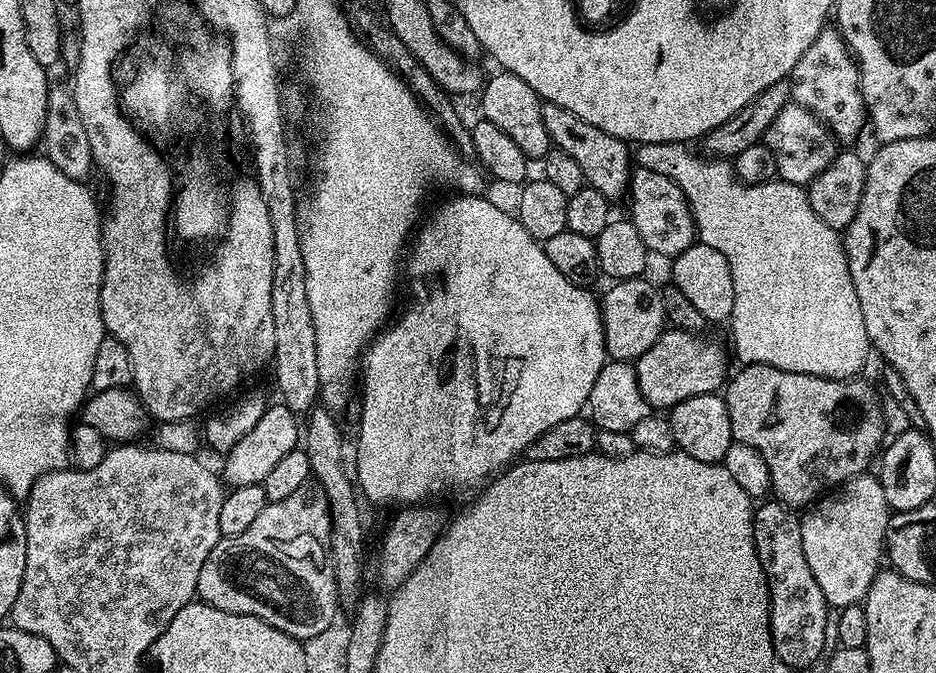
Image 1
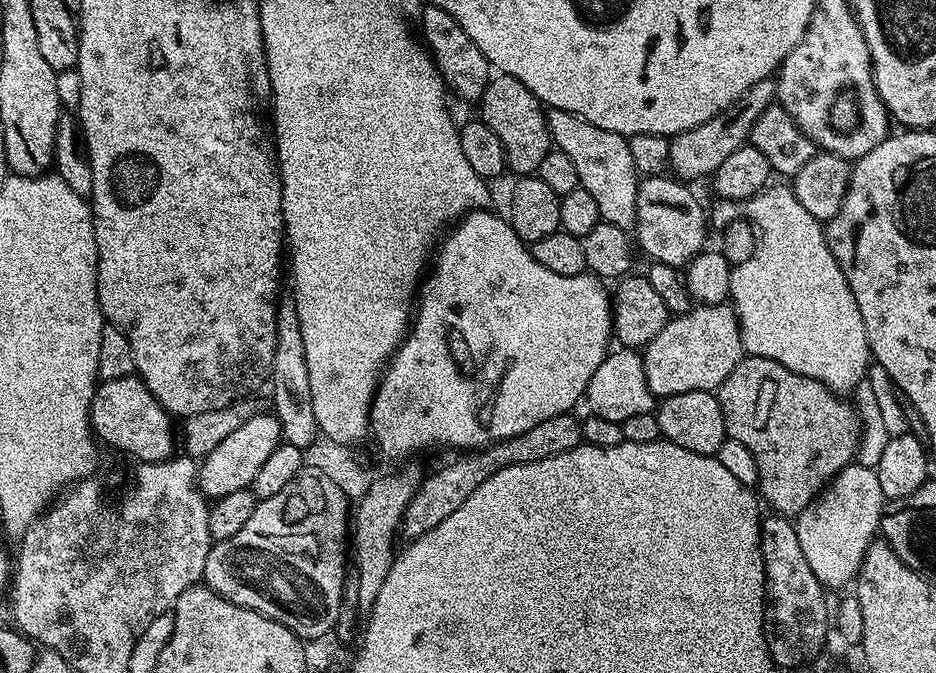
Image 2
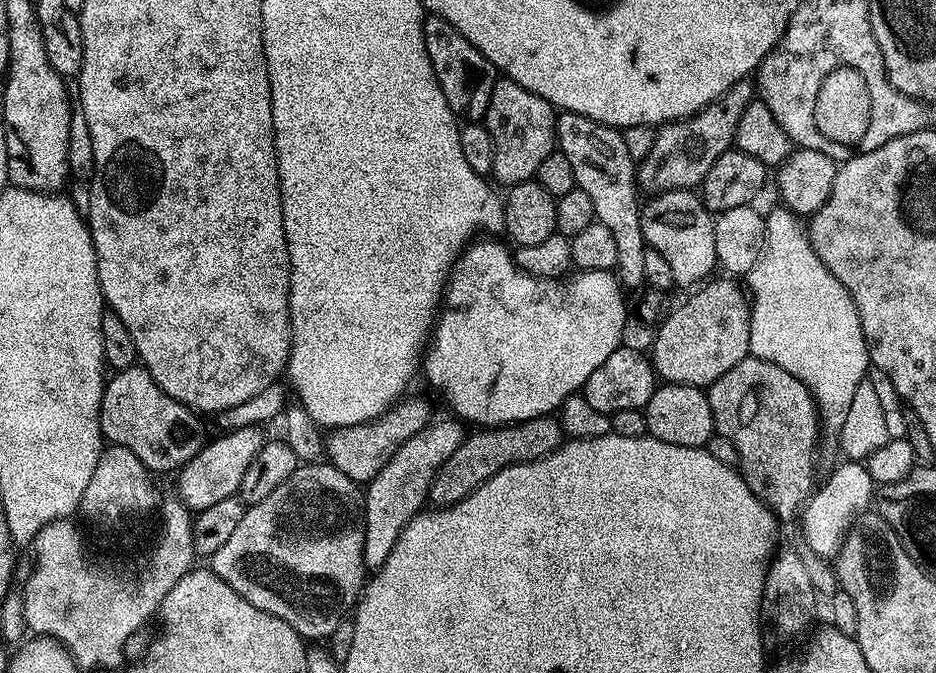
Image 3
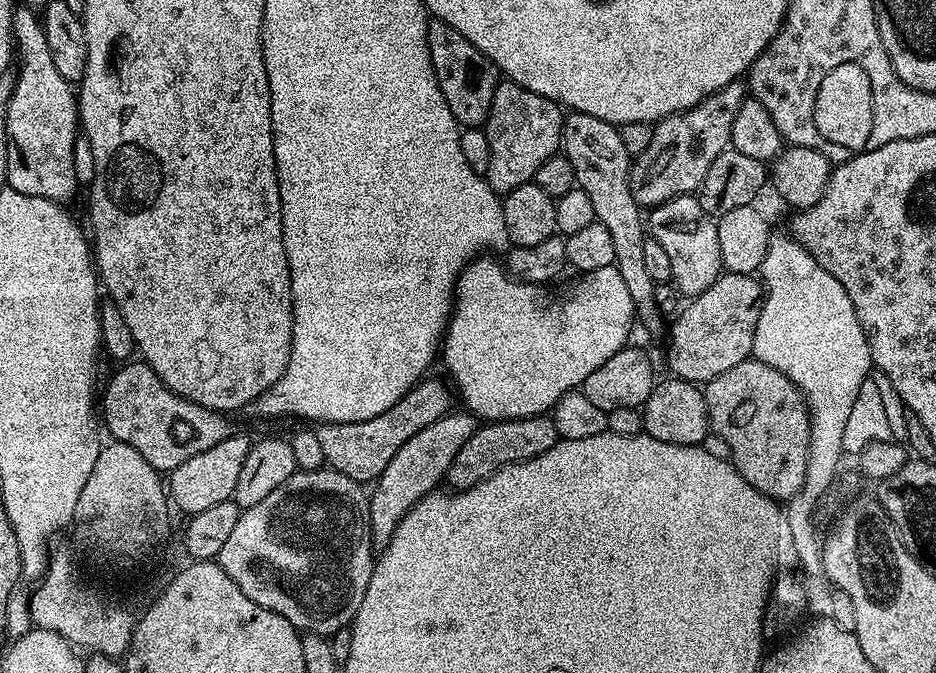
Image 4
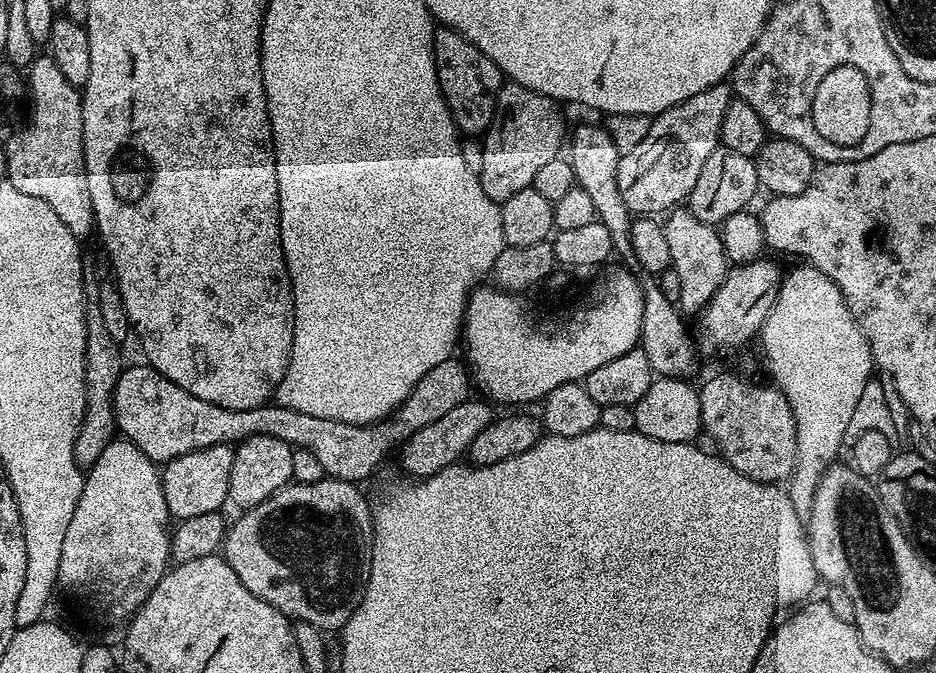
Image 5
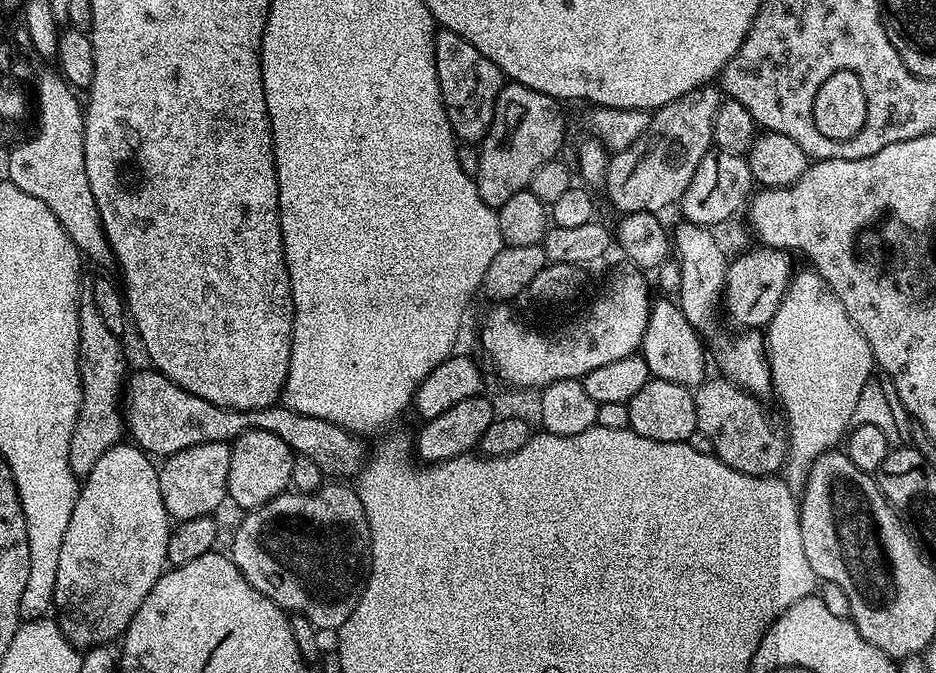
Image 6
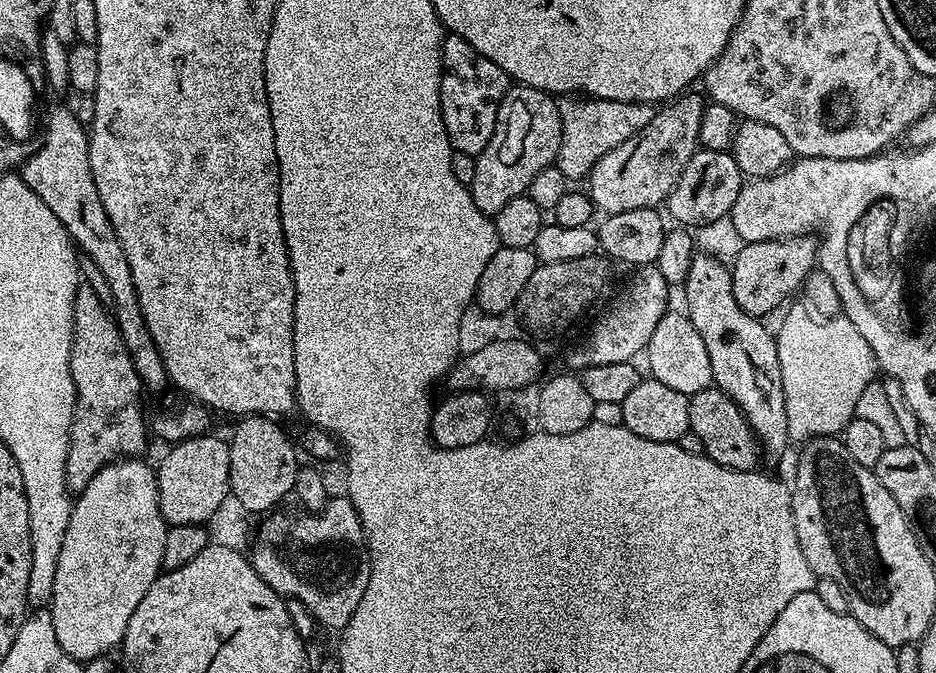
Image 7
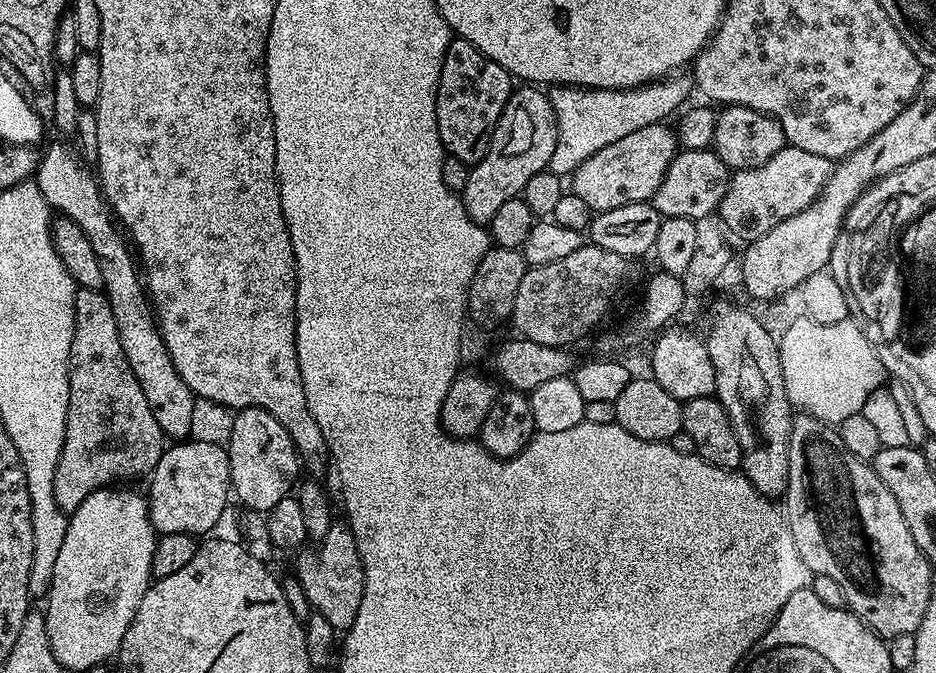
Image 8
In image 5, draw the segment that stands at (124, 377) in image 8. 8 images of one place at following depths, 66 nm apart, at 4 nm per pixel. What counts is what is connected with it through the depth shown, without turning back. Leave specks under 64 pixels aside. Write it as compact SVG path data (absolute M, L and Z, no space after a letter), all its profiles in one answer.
M89 311L87 318L88 333L86 334L86 354L84 355L84 377L86 378L88 397L86 398L84 417L74 442L74 458L76 465L82 470L87 470L94 462L98 462L102 450L106 450L106 446L117 435L118 429L112 409L112 395L122 371L122 363L120 364L121 345L114 338L110 338L99 312Z

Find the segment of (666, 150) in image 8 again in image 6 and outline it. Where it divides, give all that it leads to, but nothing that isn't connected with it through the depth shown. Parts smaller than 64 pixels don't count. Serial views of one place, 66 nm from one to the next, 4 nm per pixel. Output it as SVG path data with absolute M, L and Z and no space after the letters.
M704 84L701 88L690 90L690 94L682 94L674 102L655 109L651 113L650 126L626 150L615 153L608 161L608 170L602 177L602 183L608 187L608 200L617 208L617 213L654 212L663 213L663 208L675 205L684 197L686 186L690 186L690 178L694 178L694 170L698 170L698 162L713 147L712 119L718 114L722 92L719 87Z

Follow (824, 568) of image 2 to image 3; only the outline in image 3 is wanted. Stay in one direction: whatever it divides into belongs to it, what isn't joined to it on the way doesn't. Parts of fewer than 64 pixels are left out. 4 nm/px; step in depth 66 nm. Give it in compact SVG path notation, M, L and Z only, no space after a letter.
M849 460L843 463L821 487L819 485L813 491L800 515L805 547L825 560L839 555L852 528L866 514L864 512L876 494L875 480L863 463Z

